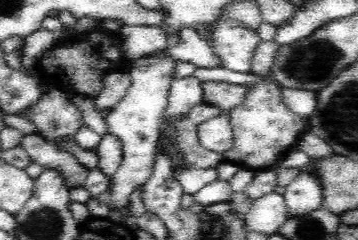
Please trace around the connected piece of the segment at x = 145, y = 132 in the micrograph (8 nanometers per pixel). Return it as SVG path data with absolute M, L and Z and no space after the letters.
M169 48L163 49L161 52L144 56L141 59L133 61L132 67L129 69L129 79L131 86L121 100L112 108L108 109L108 113L103 115L105 122L106 134L112 136L119 141L122 150L122 163L119 166L119 172L115 176L115 186L111 192L111 198L115 201L115 205L119 207L125 214L131 214L127 211L129 204L129 195L135 190L140 189L151 178L156 160L156 140L158 137L158 124L160 123L161 114L165 112L169 95L173 85L173 81L177 79L177 68L179 68L181 59L177 55L173 55Z

